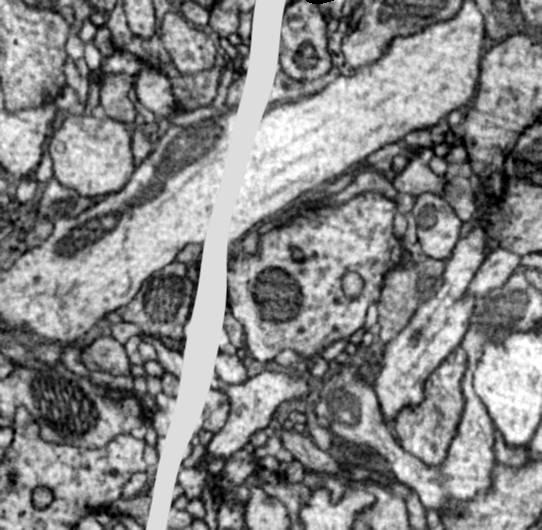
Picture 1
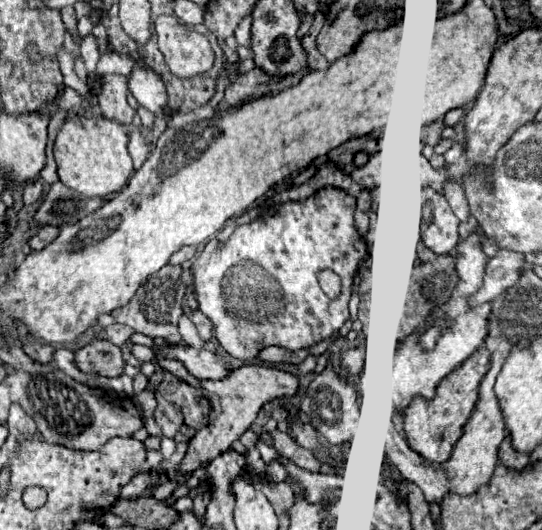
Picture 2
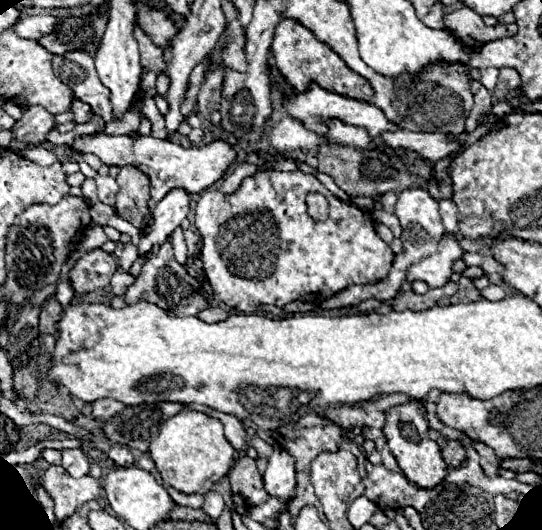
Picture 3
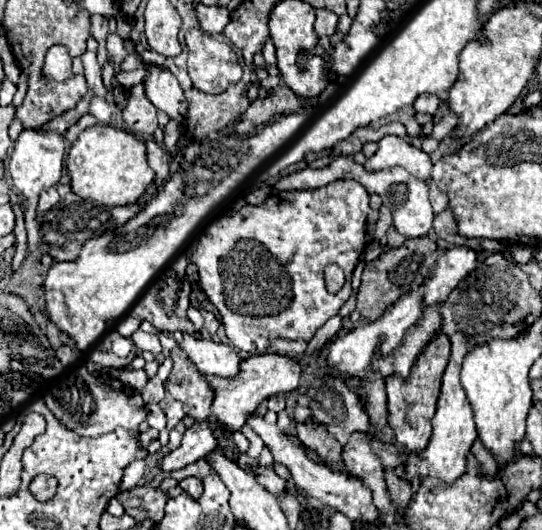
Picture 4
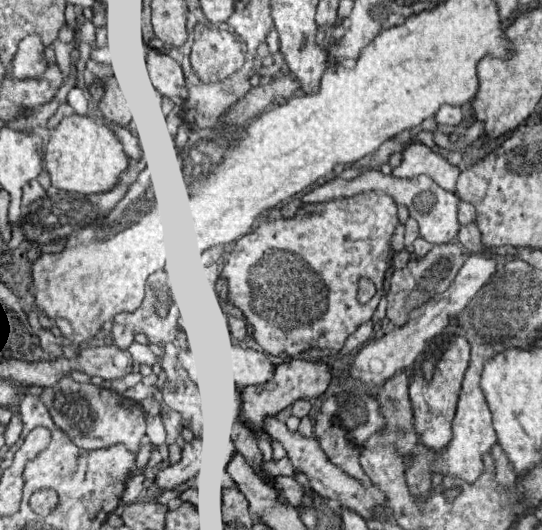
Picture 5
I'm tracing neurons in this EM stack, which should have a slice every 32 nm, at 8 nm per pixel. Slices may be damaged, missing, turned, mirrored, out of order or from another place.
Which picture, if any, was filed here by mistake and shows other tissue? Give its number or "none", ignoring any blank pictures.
none

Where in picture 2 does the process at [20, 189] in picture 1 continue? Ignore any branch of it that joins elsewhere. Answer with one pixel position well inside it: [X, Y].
[34, 192]

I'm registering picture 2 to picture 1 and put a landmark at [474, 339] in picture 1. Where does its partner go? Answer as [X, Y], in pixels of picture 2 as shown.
[500, 340]

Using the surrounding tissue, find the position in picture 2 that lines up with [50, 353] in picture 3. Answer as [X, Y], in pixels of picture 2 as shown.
[16, 316]

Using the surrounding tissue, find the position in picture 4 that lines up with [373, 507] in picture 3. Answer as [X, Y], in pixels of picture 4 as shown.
[226, 16]

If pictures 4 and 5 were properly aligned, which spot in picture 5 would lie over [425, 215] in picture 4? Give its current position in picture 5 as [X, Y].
[451, 224]

